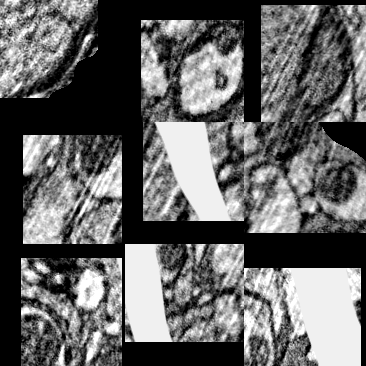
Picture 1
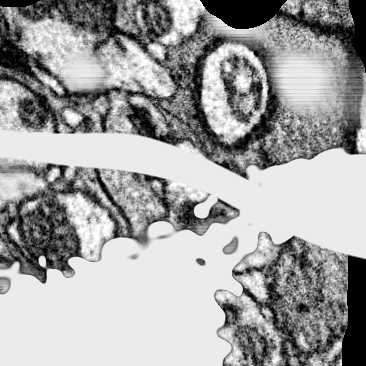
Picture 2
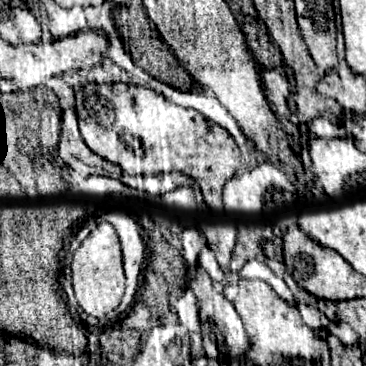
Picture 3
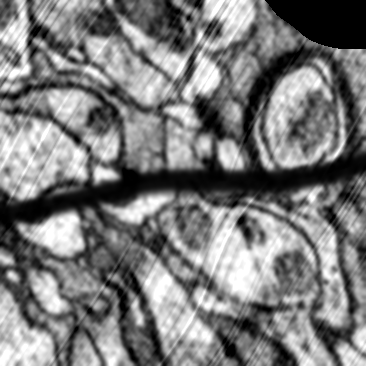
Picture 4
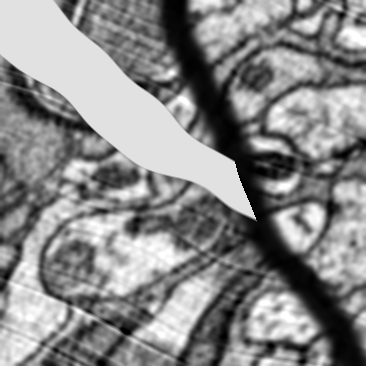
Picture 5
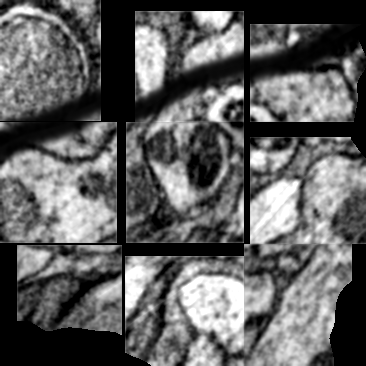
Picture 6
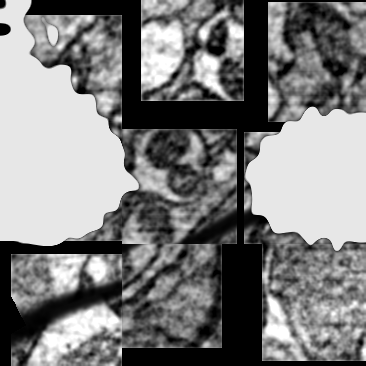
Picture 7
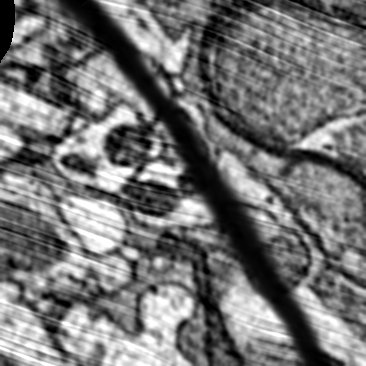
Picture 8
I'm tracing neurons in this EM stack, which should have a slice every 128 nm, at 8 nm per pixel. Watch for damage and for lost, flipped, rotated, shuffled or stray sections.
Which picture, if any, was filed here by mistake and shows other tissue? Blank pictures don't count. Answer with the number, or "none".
none

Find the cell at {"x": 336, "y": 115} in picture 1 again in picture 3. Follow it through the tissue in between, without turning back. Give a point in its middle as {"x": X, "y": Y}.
{"x": 30, "y": 64}

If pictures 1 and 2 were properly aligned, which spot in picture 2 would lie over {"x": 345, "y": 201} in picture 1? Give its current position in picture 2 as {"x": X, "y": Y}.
{"x": 182, "y": 22}

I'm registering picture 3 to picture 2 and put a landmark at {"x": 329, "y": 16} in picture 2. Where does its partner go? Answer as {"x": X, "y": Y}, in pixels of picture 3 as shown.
{"x": 8, "y": 334}

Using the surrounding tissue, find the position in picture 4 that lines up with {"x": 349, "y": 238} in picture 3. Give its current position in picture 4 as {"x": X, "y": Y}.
{"x": 51, "y": 158}

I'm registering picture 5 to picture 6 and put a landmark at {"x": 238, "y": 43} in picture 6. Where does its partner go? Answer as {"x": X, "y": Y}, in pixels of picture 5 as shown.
{"x": 244, "y": 8}

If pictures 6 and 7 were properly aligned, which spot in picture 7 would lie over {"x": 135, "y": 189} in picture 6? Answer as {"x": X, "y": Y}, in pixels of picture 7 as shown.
{"x": 154, "y": 217}

